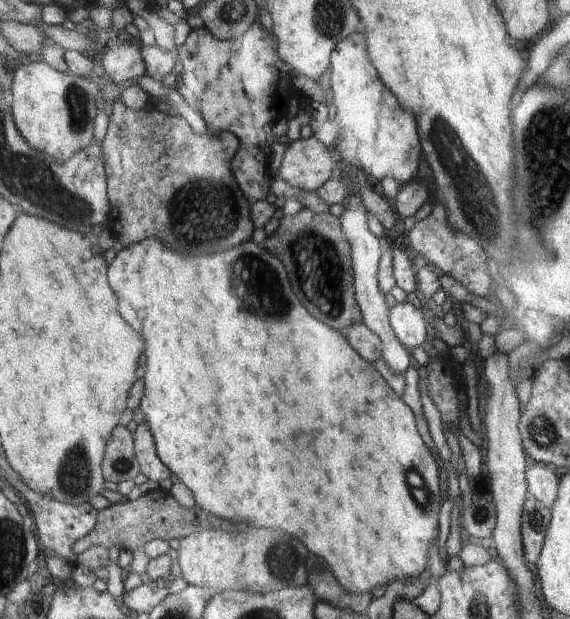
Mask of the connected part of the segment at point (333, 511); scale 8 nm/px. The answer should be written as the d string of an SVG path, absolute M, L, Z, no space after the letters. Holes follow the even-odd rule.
M152 239L122 249L110 265L112 285L116 285L116 293L120 293L120 313L124 313L132 329L136 329L136 333L140 333L140 337L148 341L148 353L144 353L146 395L140 407L146 413L148 425L156 429L156 445L160 445L160 457L168 461L168 469L172 469L172 473L194 493L196 503L204 511L230 521L252 521L256 527L274 527L296 537L310 553L321 557L319 563L313 563L314 571L332 571L336 579L350 591L379 594L392 581L412 575L416 577L426 569L428 549L438 539L438 513L444 495L440 487L438 465L416 431L414 415L410 407L406 407L404 401L394 395L394 391L388 387L384 375L380 373L380 369L376 369L375 364L360 357L348 345L344 335L316 321L300 305L300 301L290 289L284 265L274 257L272 251L263 244L246 241L243 245L236 245L236 249L228 249L224 253L214 253L208 257L182 257L162 247L160 241ZM348 495L352 499L350 517L346 517Z

